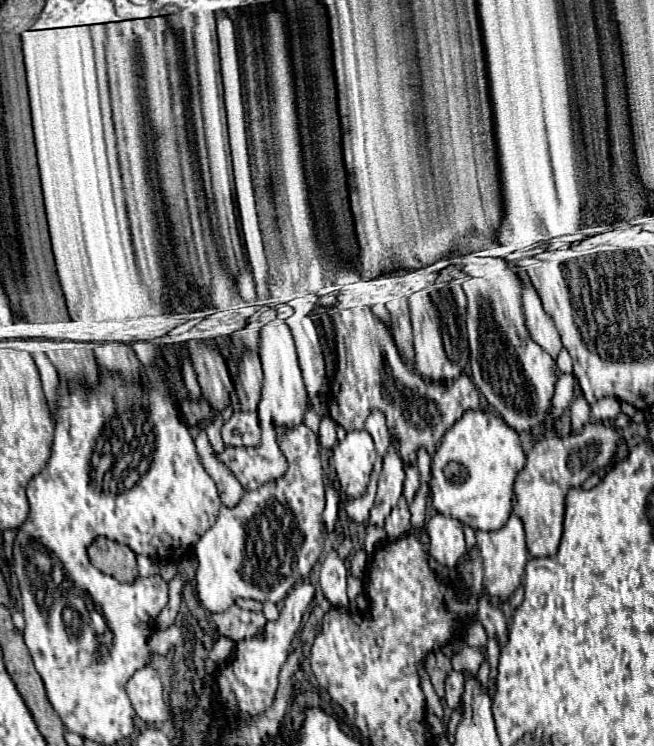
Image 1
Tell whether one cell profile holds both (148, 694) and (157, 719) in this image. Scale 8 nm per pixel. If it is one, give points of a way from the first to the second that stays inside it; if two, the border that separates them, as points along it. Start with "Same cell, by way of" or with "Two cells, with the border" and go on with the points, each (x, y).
Same cell, by way of (154, 705)

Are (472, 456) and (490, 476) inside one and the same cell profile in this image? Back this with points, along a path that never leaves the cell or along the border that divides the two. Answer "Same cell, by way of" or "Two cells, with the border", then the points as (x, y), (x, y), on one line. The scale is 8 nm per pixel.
Same cell, by way of (478, 467)

